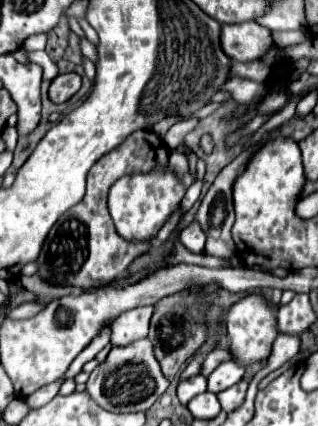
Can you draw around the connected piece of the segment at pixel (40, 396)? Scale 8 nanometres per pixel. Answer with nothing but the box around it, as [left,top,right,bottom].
[28,378,64,408]

